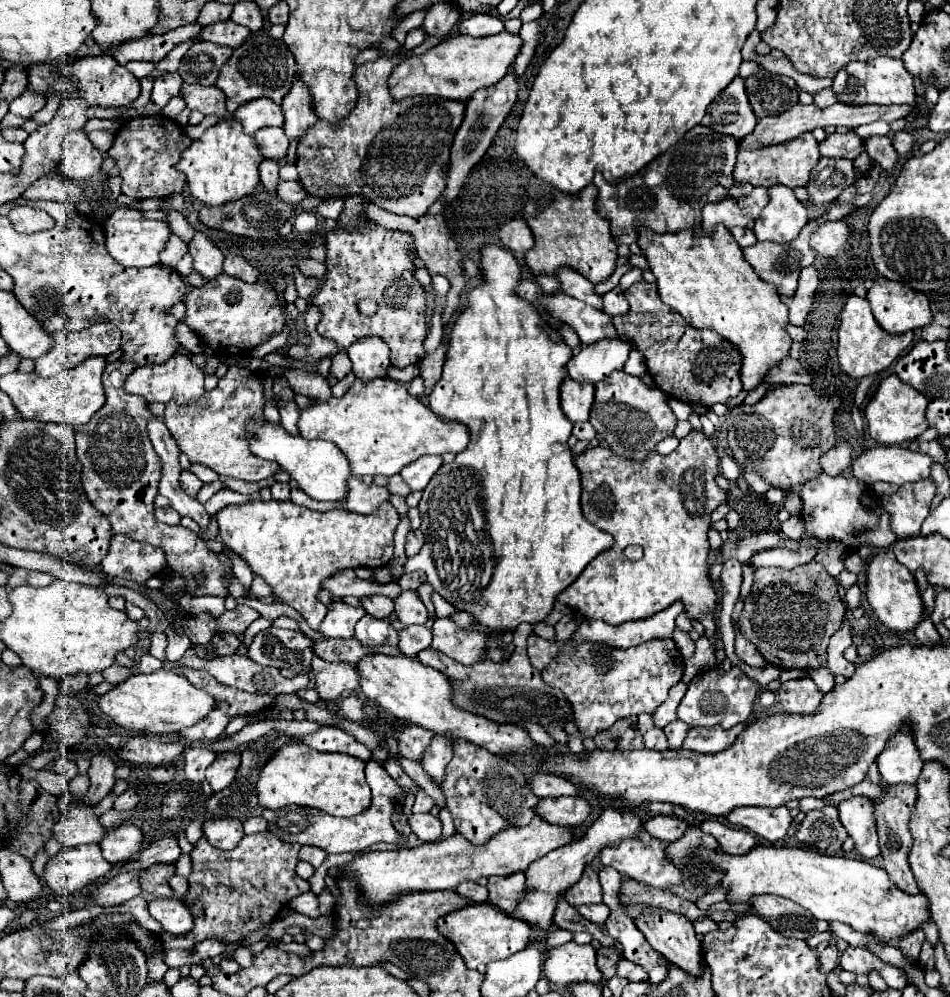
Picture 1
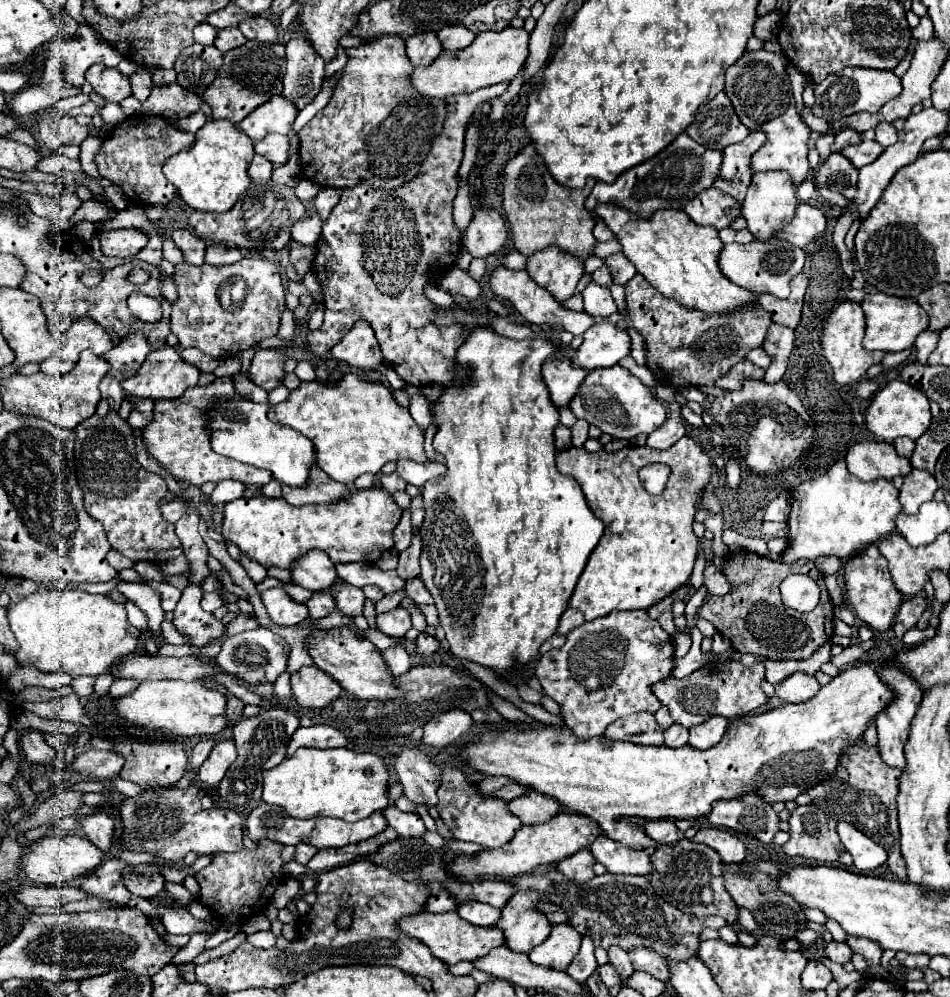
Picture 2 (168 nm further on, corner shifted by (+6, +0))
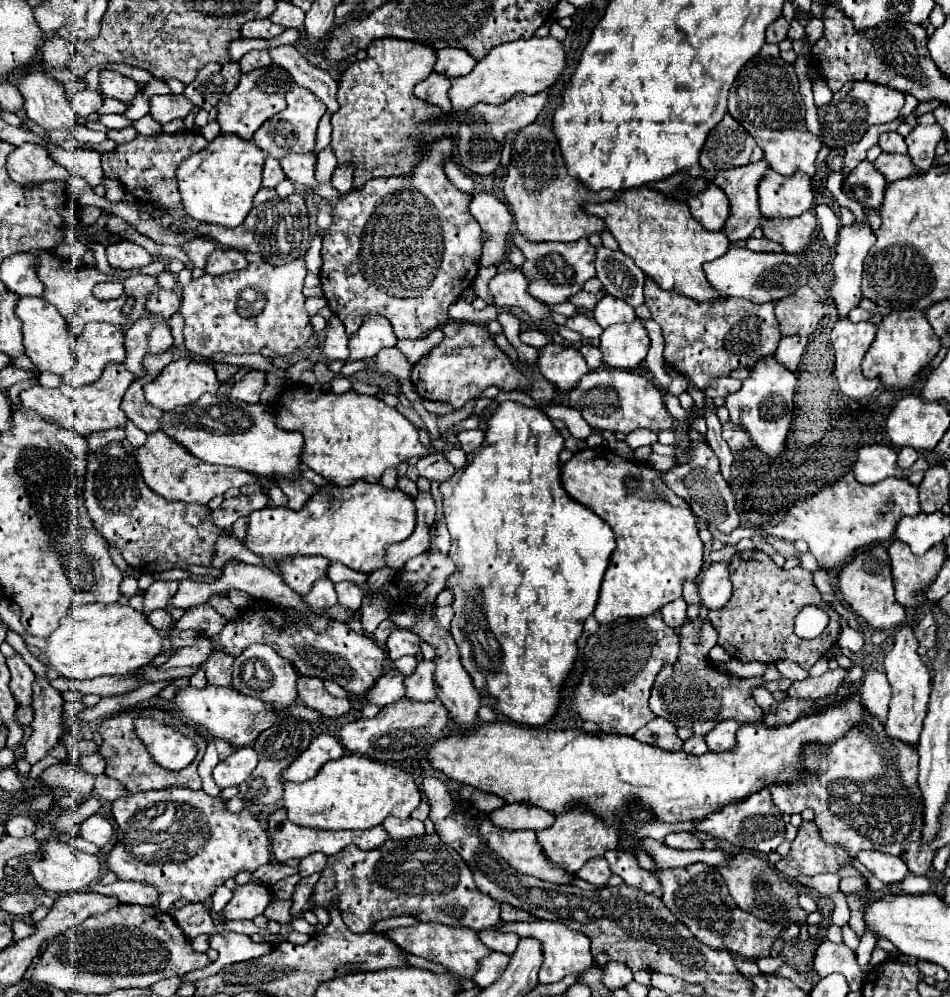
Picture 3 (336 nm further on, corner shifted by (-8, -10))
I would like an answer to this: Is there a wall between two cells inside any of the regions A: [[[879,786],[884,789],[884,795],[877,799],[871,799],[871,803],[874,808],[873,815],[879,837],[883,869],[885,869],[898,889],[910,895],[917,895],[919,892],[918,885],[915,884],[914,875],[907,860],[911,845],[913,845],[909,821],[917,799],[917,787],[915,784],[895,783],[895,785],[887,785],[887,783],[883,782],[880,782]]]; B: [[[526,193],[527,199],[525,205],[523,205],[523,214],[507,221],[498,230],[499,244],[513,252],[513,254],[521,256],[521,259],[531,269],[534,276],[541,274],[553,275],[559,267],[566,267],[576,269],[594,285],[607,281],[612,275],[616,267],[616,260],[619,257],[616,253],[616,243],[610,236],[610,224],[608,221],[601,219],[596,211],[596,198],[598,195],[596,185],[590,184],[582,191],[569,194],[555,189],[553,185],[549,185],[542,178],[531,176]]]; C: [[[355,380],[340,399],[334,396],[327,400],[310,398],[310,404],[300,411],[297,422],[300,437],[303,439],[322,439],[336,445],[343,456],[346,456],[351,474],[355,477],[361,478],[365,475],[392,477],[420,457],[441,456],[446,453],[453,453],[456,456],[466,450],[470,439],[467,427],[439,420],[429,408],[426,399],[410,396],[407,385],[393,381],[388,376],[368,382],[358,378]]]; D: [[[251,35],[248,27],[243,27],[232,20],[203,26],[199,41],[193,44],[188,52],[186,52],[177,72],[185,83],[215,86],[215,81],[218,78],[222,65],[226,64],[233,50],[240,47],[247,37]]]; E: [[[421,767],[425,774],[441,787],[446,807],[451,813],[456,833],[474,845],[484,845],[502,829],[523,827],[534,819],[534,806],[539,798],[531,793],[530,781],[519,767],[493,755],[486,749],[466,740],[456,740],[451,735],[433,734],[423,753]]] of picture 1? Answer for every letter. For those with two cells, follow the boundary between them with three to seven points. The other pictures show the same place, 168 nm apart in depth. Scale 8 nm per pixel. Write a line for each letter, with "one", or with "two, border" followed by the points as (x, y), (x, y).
A: one
B: two, border (521, 215), (530, 229), (533, 244), (520, 255)
C: one
D: two, border (199, 40), (209, 40), (229, 47), (232, 50)
E: two, border (457, 740), (452, 745), (453, 755), (445, 767), (442, 781), (439, 785)

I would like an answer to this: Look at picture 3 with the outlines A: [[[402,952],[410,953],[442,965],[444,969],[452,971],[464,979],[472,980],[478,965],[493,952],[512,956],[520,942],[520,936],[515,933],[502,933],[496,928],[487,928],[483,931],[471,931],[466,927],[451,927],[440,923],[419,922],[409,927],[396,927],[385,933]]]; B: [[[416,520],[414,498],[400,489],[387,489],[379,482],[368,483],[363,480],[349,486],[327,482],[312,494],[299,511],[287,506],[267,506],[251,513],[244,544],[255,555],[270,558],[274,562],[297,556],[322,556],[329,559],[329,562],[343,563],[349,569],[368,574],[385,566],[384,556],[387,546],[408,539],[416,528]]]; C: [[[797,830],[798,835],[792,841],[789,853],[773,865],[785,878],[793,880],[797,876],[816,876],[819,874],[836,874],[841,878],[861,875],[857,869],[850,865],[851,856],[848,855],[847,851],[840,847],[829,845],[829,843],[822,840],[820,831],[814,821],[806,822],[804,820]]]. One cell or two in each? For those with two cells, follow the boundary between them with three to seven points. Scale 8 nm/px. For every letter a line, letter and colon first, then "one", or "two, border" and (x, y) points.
A: two, border (478, 932), (478, 938), (493, 951)
B: one
C: one

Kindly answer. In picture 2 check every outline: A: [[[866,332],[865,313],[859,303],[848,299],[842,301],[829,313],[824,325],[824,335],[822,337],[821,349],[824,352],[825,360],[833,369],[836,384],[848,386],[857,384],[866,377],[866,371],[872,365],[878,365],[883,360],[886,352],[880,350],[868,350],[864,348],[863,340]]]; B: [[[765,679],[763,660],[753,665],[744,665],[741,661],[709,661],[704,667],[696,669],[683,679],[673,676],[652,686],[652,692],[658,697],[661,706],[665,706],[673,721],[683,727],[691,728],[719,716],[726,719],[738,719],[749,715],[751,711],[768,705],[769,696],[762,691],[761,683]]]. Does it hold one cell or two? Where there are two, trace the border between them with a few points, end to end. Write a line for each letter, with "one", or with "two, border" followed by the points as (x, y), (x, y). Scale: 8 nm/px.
A: one
B: one

